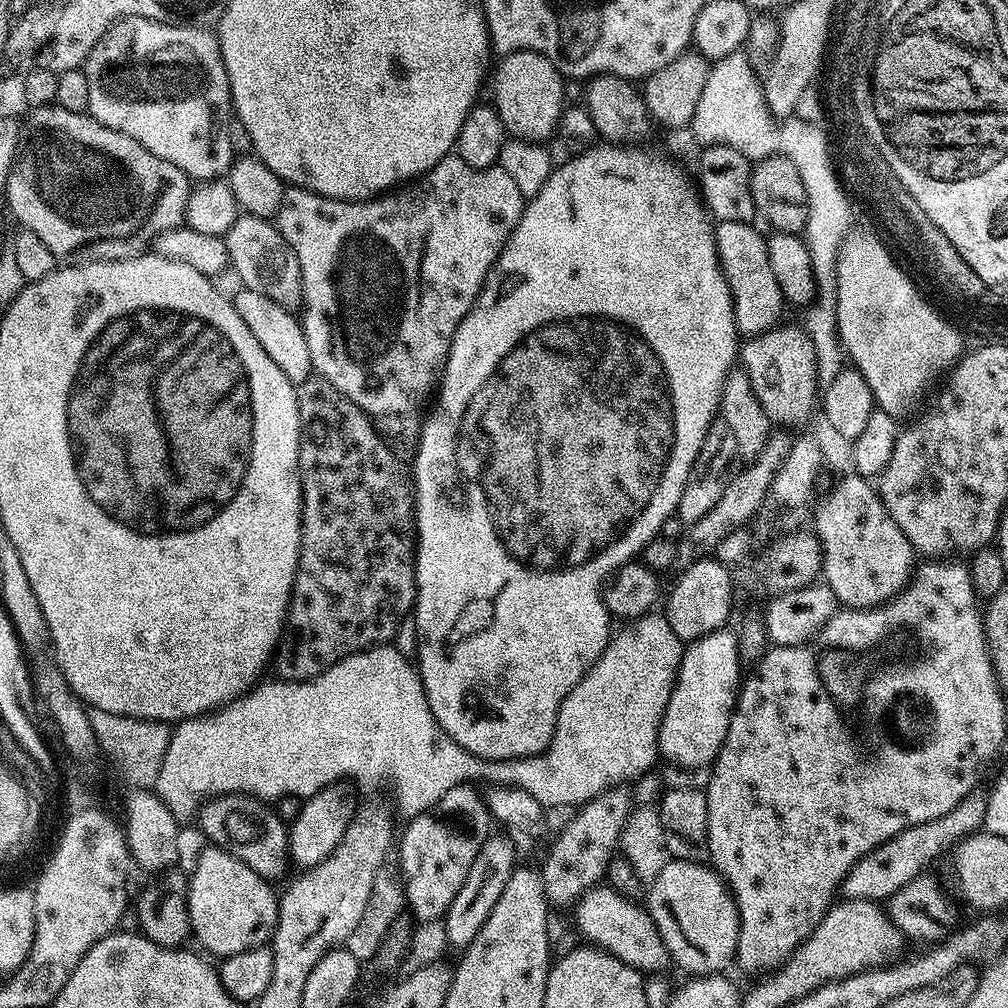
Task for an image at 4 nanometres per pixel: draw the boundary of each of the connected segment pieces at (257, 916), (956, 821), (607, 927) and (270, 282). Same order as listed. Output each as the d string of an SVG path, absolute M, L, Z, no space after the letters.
M204 846L200 852L200 857L196 860L192 872L188 876L188 913L192 923L192 936L200 939L199 947L205 953L216 958L233 956L242 950L259 948L267 945L272 939L273 932L276 931L278 922L278 910L280 901L278 892L269 881L264 880L246 862L242 862L233 852L228 851L223 846Z
M973 794L954 810L950 810L942 818L934 818L925 824L916 824L899 832L882 846L878 846L870 854L866 854L846 874L842 885L842 896L845 900L875 900L887 902L892 895L901 890L908 882L919 876L925 870L931 869L931 864L940 855L951 853L952 849L973 832L981 831L984 822L985 797Z
M611 886L591 888L574 905L575 931L589 945L614 954L614 958L626 962L626 966L637 968L642 974L663 973L664 967L669 967L670 957L662 942L662 934L658 934L658 926L654 926L652 915L649 914L647 907L643 903L635 904L634 901L636 900L616 891Z
M241 214L234 226L230 226L224 241L231 271L236 271L243 287L258 290L258 294L266 294L266 298L274 298L274 302L278 302L278 306L283 308L296 310L301 307L304 295L298 254L290 250L290 242L282 238L279 228L271 219Z

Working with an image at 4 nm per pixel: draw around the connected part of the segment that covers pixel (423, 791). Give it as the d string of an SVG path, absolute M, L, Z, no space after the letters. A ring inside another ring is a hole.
M663 614L640 616L637 620L625 623L623 627L624 629L617 636L615 633L609 639L608 645L604 647L604 653L597 658L589 672L568 691L556 715L554 734L552 735L551 742L548 744L548 749L544 752L539 752L537 756L527 756L526 758L518 758L517 760L487 760L478 754L470 754L470 750L458 746L458 742L454 742L454 738L450 738L450 734L446 734L446 730L434 718L434 714L428 705L428 696L424 693L424 684L420 680L417 665L409 657L402 655L394 646L377 646L367 648L366 651L359 652L353 656L347 656L342 662L330 666L325 672L309 680L294 680L289 682L276 678L273 679L273 684L264 684L265 682L257 683L255 687L245 692L243 696L232 700L222 708L216 709L215 712L208 713L207 716L195 716L189 720L179 721L172 728L172 737L166 749L166 756L162 761L162 768L158 773L158 780L154 791L159 796L160 801L168 807L170 814L174 814L174 818L182 826L188 826L191 820L193 823L197 819L201 804L205 800L212 799L214 796L225 796L230 792L240 792L244 796L256 796L259 800L265 802L279 802L285 798L307 798L318 794L318 790L322 790L326 786L344 781L354 782L355 787L361 793L372 792L368 794L379 793L376 791L379 788L386 787L388 784L389 790L392 791L393 798L391 797L391 799L394 801L395 811L401 817L404 815L404 818L411 818L423 812L430 811L447 792L454 790L454 786L472 784L473 782L477 782L476 780L485 780L485 785L495 786L497 788L521 788L522 790L526 790L526 794L530 794L530 798L538 798L538 802L545 810L564 808L567 804L573 804L573 806L585 804L587 800L593 800L593 798L598 794L602 794L607 788L614 788L628 782L624 780L635 781L637 778L651 773L656 768L654 766L656 760L658 761L658 753L660 751L660 747L658 746L658 730L662 722L662 714L670 702L672 687L676 685L676 675L684 657L685 641L680 640L678 634L674 634L674 630L670 630L670 622Z

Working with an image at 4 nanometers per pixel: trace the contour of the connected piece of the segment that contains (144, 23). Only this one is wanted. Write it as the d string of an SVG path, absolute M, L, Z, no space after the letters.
M141 16L116 21L94 46L84 68L90 82L87 113L102 126L118 130L146 146L150 154L174 162L193 181L218 180L232 166L234 153L228 137L228 121L233 115L228 71L222 62L220 41L207 27L163 24Z

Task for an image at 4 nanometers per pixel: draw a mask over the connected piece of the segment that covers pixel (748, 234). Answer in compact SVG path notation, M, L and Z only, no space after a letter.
M719 222L715 225L716 254L720 259L720 269L732 295L734 322L741 337L761 336L781 323L780 315L786 309L782 289L774 278L770 266L768 241L765 233L756 229L755 223Z

